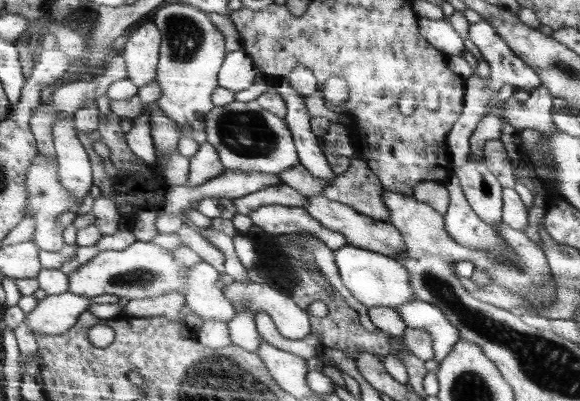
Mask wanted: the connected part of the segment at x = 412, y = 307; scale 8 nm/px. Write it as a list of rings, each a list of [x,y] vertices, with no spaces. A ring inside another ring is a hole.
[[[414,299],[398,306],[397,312],[407,328],[429,332],[429,336],[434,339],[434,360],[439,364],[460,339],[457,328],[445,318],[445,313],[429,302]]]

